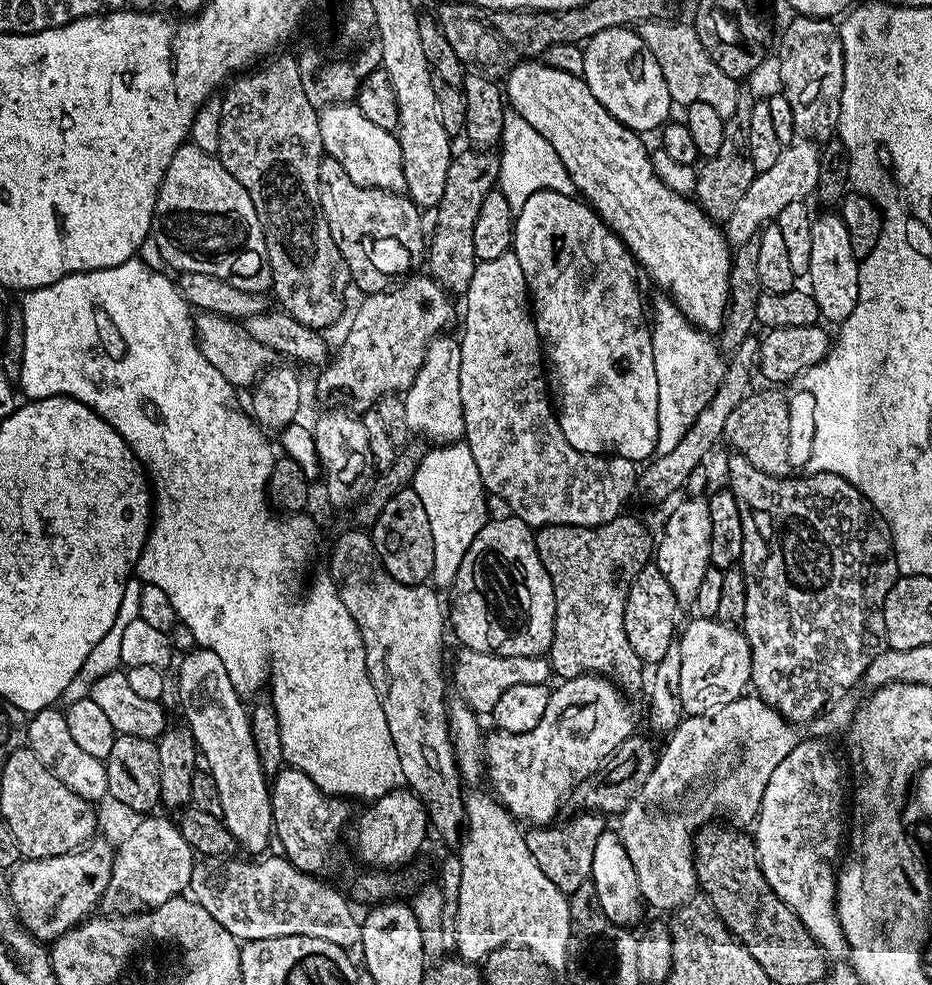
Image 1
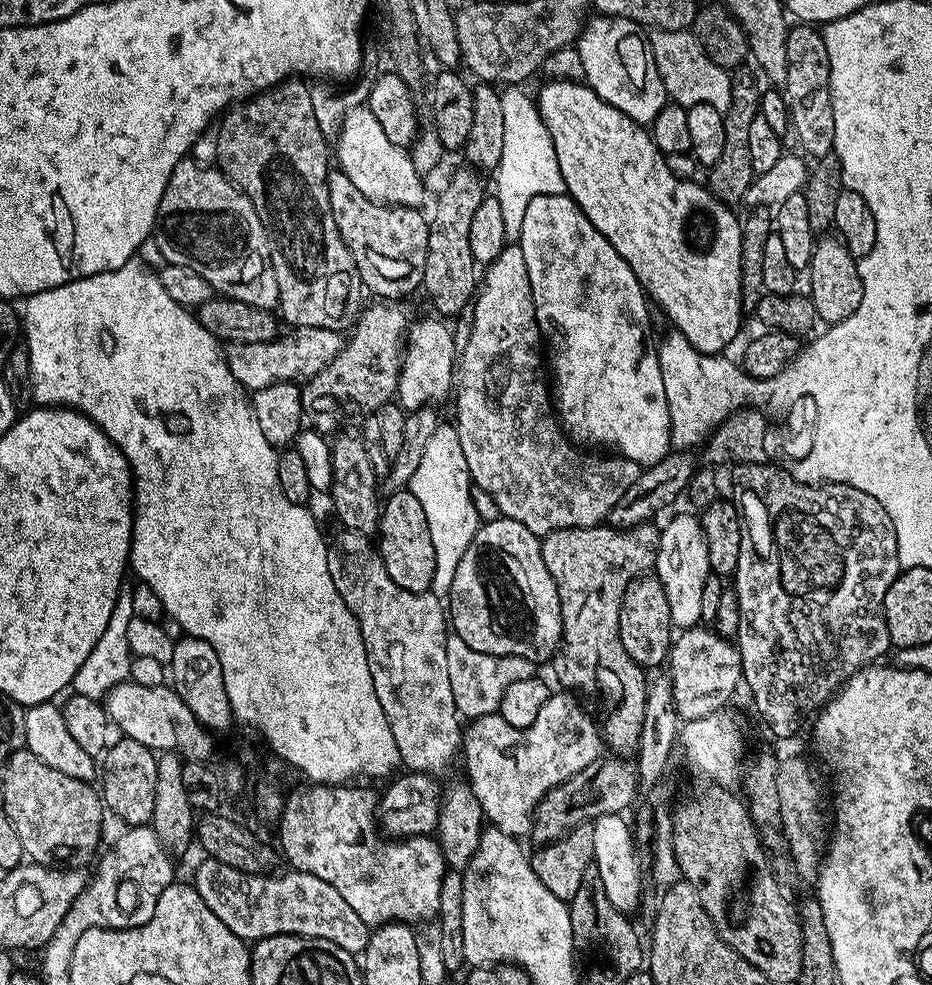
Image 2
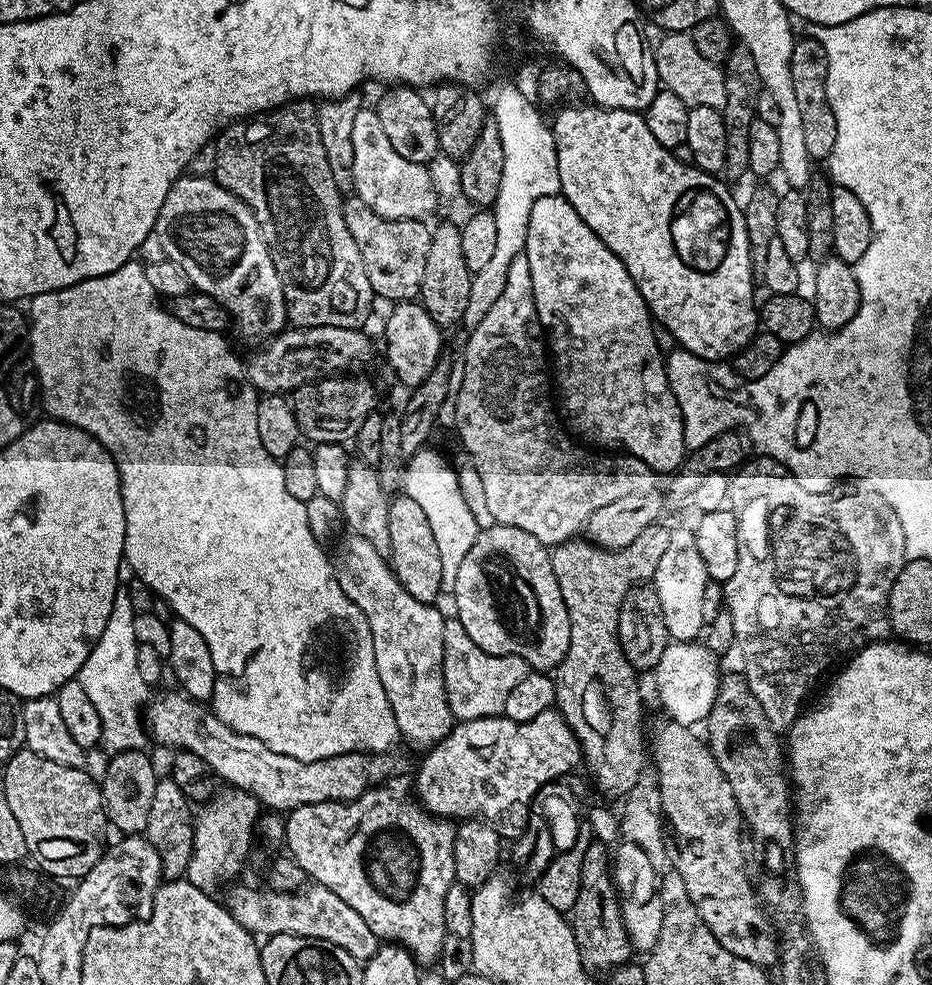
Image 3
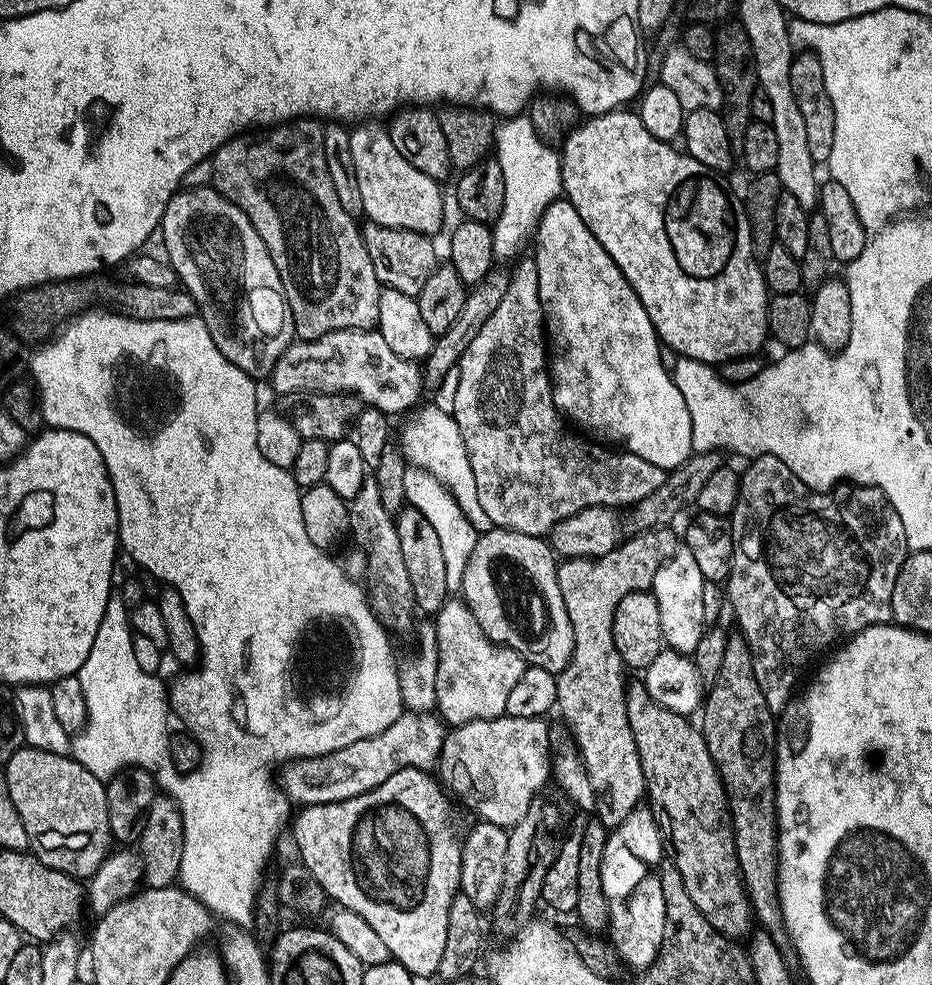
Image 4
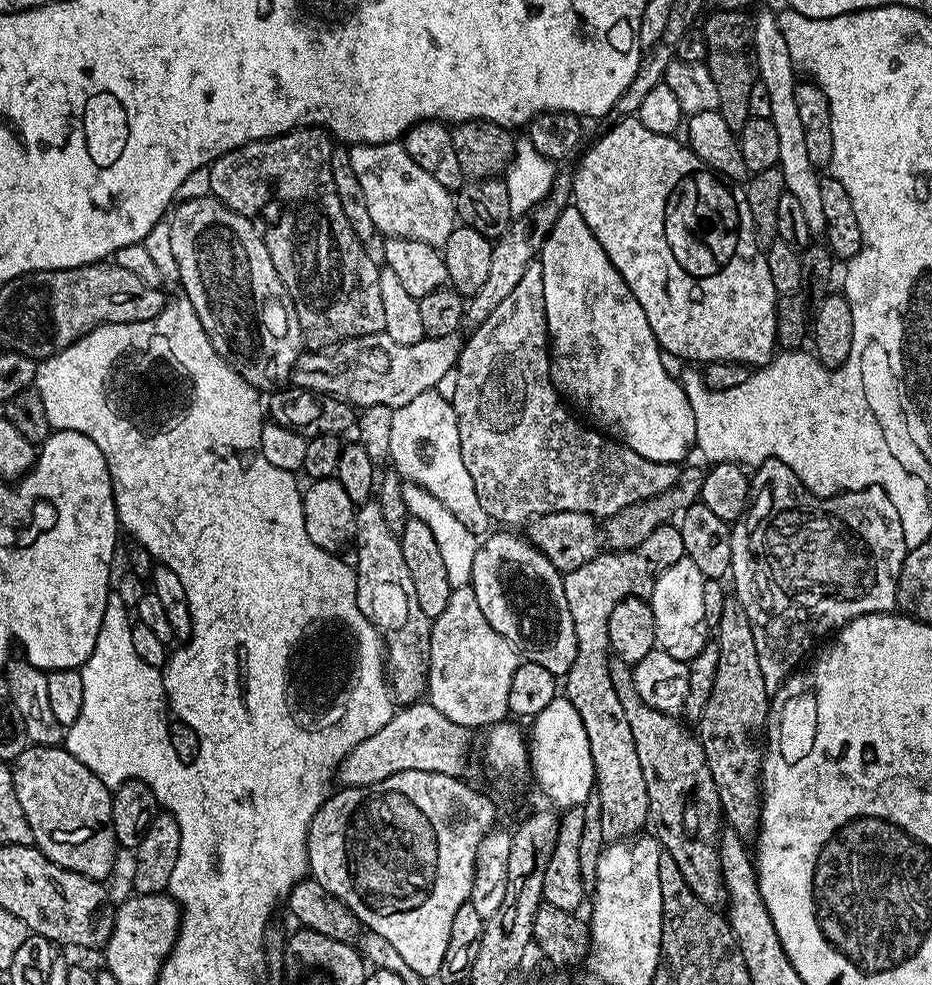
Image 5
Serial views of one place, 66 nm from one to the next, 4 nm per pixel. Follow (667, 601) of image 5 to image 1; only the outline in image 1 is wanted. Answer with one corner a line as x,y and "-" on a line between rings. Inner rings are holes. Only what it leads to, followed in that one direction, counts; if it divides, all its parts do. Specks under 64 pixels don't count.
704,496
682,499
680,505
668,516
664,524
664,537
659,537
654,548
654,562
662,574
666,574
666,582
670,582
670,590
674,590
677,605
692,606
698,598
698,588
710,567
710,506

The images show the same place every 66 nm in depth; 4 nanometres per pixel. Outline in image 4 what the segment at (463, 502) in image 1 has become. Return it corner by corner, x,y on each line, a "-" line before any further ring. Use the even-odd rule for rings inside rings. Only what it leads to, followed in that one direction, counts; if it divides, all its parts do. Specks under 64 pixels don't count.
410,466
406,470
406,498
411,507
426,514
430,526
434,526
434,531
438,533
438,542
442,542
442,554
446,554
446,586
449,593
459,593
462,578
466,574
466,562
470,562
470,554
474,554
478,533
447,486
424,468

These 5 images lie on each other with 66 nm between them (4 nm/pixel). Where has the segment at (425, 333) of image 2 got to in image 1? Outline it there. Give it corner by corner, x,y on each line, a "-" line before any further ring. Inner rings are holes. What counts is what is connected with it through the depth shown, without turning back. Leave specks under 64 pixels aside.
441,334
428,343
422,366
414,382
403,393
406,406
406,426
409,433
425,436
437,445
459,441
464,435
462,394
460,393
460,367
462,354
459,339

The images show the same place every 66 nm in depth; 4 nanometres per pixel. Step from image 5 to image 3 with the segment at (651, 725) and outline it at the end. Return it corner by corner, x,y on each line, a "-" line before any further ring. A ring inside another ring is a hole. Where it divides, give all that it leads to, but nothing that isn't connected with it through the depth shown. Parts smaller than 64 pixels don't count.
666,720
654,736
654,771
659,782
661,812
671,836
665,841
665,857
671,869
681,875
695,910
706,926
710,927
710,932
718,938
718,942
736,957
763,968
775,967
779,961
779,939
771,917
760,901
753,877
748,876
743,816
738,810
730,782
722,774
707,741
703,737
698,738
693,732
689,725

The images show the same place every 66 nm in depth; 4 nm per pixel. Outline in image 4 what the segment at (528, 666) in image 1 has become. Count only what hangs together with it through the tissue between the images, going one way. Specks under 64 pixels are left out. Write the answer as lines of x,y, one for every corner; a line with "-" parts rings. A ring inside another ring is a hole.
449,598
434,616
438,678
436,708
445,725
455,726
475,720
493,720
506,713
510,690
522,678
524,659
514,650
495,644
478,626
478,618
460,598

